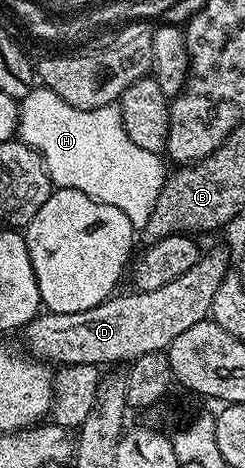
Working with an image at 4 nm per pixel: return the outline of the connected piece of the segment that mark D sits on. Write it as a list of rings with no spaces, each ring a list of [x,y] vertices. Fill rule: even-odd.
[[[211,248],[207,252],[206,249],[195,265],[181,274],[181,278],[173,278],[173,282],[152,292],[135,290],[132,296],[115,294],[93,306],[93,310],[81,310],[77,314],[40,311],[22,329],[22,343],[31,355],[52,366],[104,366],[119,364],[122,360],[134,362],[145,354],[166,352],[173,338],[181,338],[189,326],[197,326],[197,322],[210,317],[213,294],[217,294],[217,286],[221,286],[228,275],[226,250]]]

